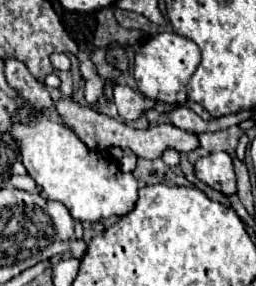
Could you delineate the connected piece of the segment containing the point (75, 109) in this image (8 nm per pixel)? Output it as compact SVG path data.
M61 97L57 103L55 103L55 109L57 113L61 115L63 123L89 147L89 149L97 149L97 151L105 151L107 147L121 147L121 149L131 149L137 157L145 157L145 159L155 159L155 157L161 157L161 153L167 149L167 147L173 147L177 149L179 153L181 151L195 151L199 147L199 137L191 131L183 131L183 129L177 129L175 125L171 123L159 123L155 127L149 127L149 129L133 129L133 127L127 127L123 121L117 121L117 119L111 119L103 113L97 113L89 107L83 107L79 103L75 103L71 97Z

